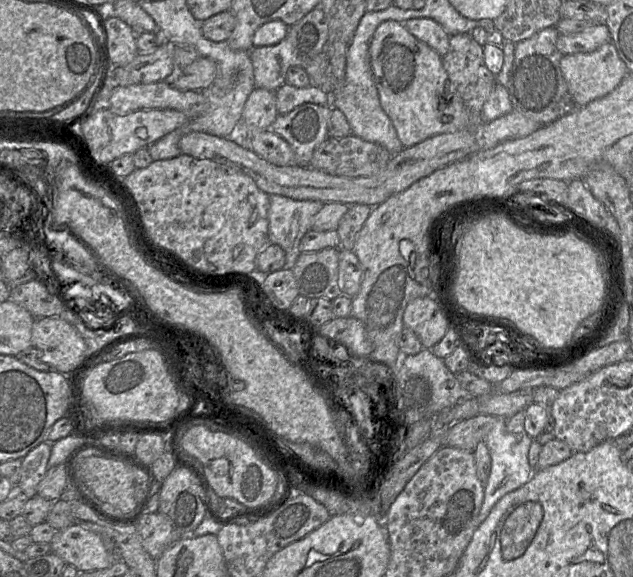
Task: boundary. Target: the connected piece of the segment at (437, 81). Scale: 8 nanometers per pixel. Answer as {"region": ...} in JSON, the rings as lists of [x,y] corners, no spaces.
{"region":[[[394,20],[383,21],[372,37],[369,54],[380,104],[403,148],[439,134],[474,129],[483,123],[482,112],[481,116],[473,115],[451,85],[442,57],[415,38],[404,24]]]}

